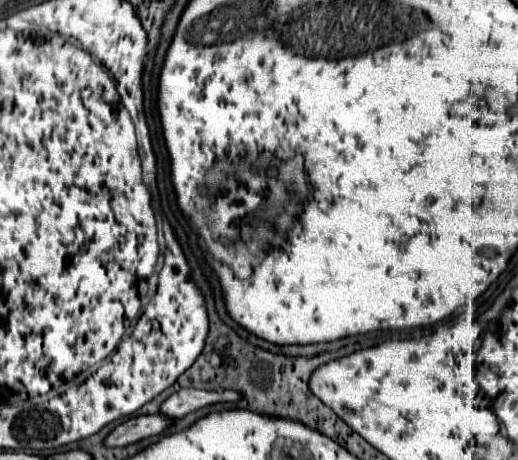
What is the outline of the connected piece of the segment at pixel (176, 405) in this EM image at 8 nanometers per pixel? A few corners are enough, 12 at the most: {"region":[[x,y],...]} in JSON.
{"region":[[180,389],[162,403],[164,415],[184,417],[216,403],[236,403],[238,391]]}

